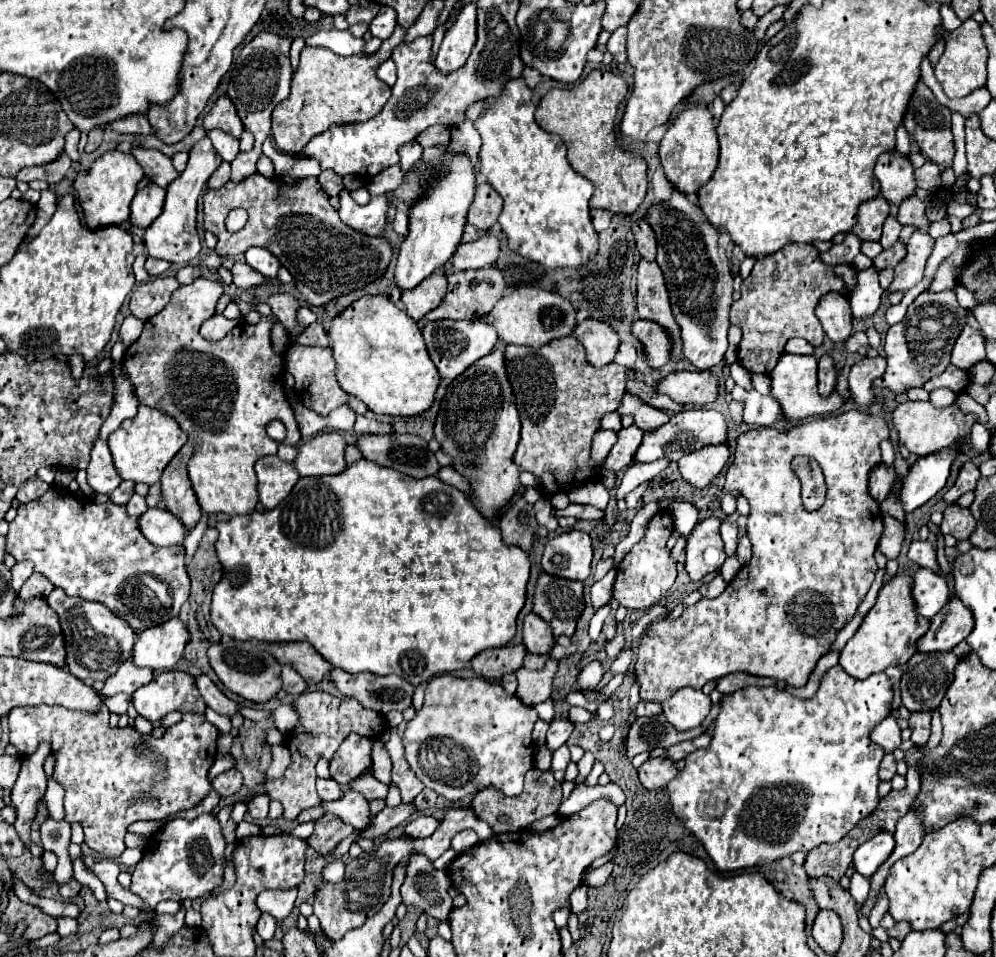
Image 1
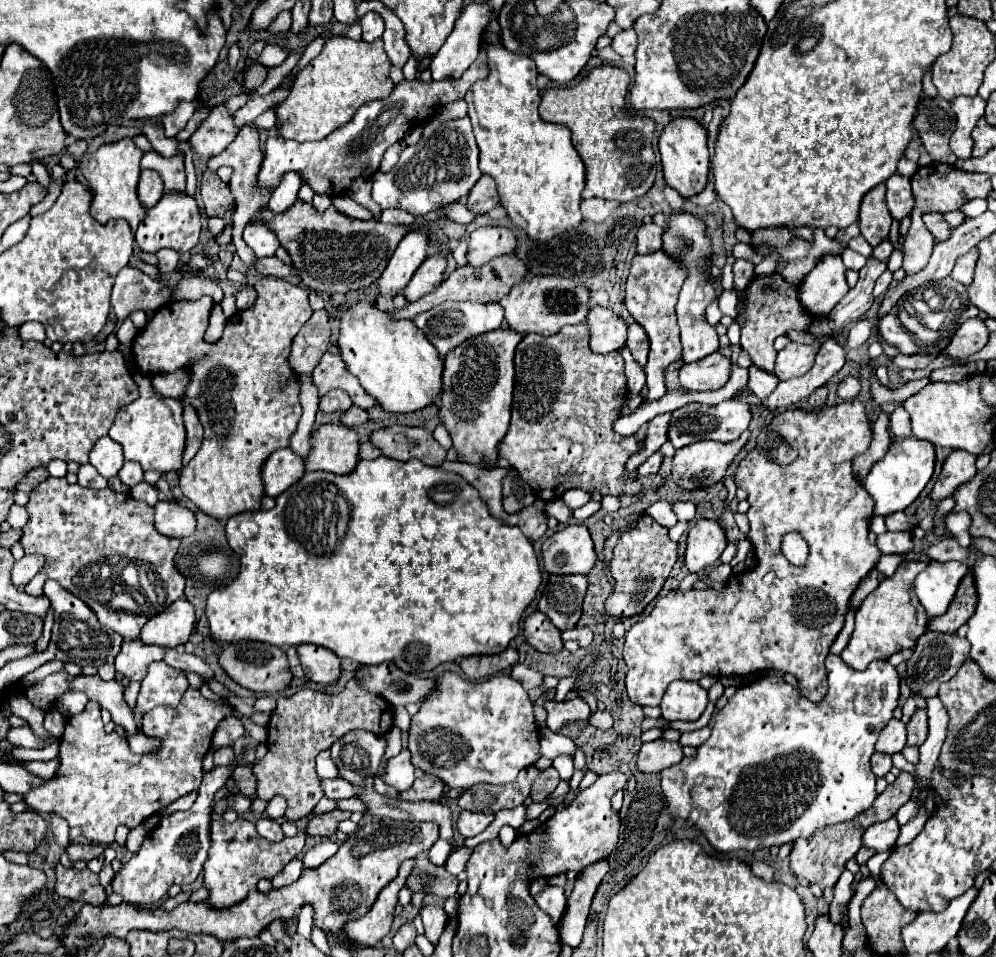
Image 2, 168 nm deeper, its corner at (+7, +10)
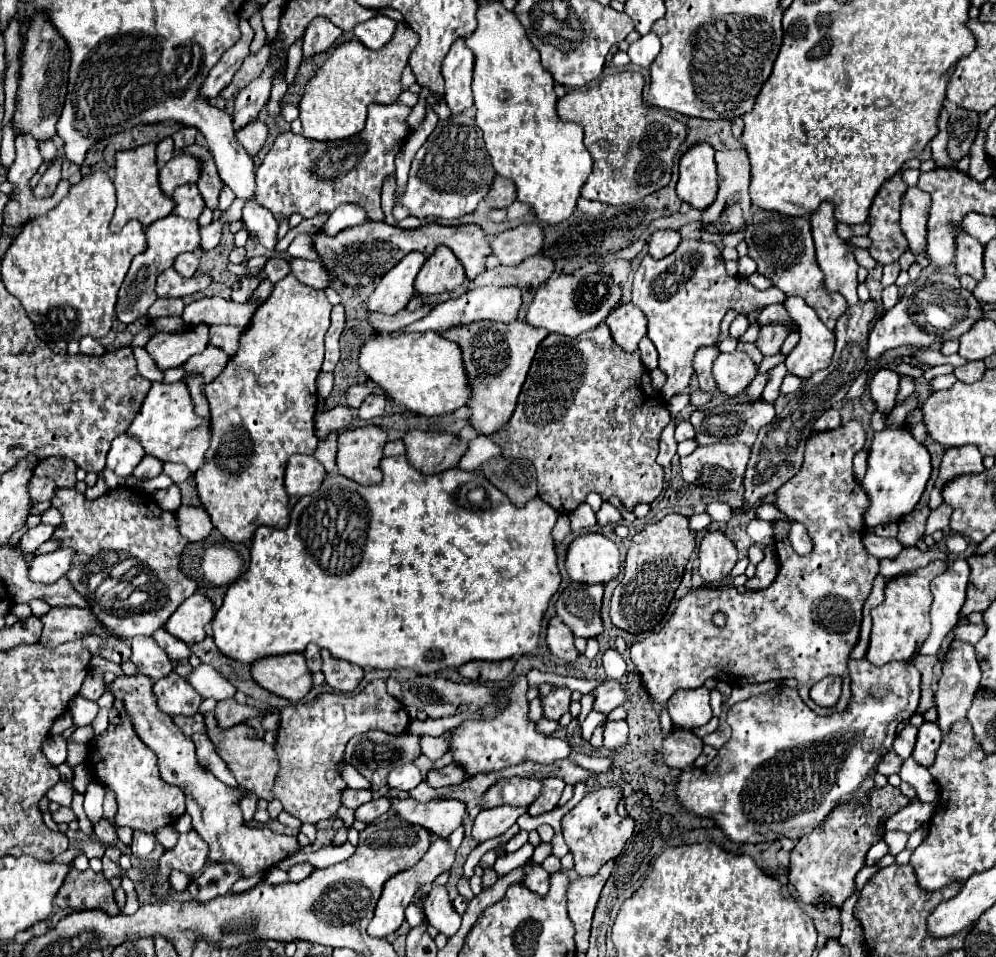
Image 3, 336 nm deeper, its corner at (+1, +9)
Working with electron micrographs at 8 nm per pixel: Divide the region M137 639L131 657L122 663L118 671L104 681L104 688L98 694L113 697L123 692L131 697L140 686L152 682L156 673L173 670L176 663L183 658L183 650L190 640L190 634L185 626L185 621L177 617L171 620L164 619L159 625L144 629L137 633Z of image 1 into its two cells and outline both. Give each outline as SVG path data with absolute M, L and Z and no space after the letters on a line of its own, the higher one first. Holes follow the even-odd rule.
M180 617L164 619L162 623L137 633L130 657L134 665L154 673L173 670L183 658L190 634Z
M131 659L124 661L112 676L104 681L104 688L98 694L107 697L123 692L128 696L132 696L140 686L149 684L155 678L156 673L148 668L139 668L133 664Z

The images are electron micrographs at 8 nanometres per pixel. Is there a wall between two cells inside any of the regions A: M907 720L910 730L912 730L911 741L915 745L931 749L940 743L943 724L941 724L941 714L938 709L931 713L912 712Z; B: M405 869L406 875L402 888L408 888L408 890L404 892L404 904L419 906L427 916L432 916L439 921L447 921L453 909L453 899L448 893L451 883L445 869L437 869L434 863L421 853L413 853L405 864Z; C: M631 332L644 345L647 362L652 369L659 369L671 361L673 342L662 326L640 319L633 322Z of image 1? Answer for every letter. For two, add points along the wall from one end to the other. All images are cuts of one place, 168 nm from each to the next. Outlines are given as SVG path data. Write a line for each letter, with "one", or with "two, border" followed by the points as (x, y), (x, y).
A: two, border (931, 713), (930, 732), (925, 745)
B: one
C: one

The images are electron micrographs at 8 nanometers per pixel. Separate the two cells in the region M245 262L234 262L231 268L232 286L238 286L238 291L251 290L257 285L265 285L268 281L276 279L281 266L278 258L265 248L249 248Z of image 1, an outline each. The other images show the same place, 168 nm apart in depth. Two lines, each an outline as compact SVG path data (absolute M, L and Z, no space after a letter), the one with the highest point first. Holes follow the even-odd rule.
M253 247L249 248L249 250L244 253L244 256L246 256L246 264L256 270L256 272L259 272L259 274L262 274L267 281L277 278L277 272L281 264L278 258L268 250L265 248Z
M234 262L231 268L232 273L232 286L238 286L238 291L251 290L257 285L265 285L268 281L264 279L262 274L256 272L253 268L248 266L246 262Z

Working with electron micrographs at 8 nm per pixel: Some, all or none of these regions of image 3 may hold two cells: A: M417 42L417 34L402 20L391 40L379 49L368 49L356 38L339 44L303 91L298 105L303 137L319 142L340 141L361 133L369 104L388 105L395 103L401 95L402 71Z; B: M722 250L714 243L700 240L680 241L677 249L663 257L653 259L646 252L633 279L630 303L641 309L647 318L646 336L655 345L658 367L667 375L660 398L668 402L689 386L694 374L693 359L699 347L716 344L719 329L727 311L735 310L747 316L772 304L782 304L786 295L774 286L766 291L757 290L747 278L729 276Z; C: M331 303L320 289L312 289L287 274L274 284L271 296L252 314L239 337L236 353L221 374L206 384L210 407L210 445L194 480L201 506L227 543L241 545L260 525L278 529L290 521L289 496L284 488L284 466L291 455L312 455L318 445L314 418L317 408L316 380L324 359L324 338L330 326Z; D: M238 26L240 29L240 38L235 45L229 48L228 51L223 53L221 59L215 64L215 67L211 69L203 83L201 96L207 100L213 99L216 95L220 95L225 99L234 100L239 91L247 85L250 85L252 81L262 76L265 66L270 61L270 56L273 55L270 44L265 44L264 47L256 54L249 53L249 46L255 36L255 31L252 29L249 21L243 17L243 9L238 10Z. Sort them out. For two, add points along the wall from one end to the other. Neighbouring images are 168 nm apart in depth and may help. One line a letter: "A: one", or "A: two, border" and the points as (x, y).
A: one
B: one
C: one
D: two, border (250, 54), (240, 64), (231, 80), (220, 93)

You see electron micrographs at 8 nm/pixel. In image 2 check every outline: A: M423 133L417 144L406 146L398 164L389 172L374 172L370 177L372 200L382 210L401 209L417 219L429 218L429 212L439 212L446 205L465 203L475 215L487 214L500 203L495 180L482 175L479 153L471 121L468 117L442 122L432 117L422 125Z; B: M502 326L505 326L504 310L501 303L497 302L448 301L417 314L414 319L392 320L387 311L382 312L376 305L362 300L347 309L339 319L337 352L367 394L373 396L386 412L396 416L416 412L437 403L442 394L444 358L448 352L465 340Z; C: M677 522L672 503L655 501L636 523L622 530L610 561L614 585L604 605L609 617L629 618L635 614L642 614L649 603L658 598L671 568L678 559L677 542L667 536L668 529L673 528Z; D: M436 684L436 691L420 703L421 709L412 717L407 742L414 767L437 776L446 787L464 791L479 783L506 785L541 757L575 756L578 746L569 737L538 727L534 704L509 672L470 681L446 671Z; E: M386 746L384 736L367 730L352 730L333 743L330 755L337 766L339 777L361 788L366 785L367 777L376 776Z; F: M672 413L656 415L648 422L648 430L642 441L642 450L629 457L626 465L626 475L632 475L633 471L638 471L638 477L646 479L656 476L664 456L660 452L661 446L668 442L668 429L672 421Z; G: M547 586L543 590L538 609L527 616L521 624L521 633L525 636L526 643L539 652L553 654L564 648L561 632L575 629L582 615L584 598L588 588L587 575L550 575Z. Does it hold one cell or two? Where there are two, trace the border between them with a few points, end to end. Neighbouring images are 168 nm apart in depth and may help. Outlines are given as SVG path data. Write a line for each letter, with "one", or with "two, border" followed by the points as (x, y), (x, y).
A: two, border (481, 174), (471, 188), (463, 202)
B: two, border (412, 319), (428, 339), (443, 359)
C: two, border (645, 514), (651, 515), (667, 529)
D: two, border (539, 728), (539, 753), (542, 756)
E: one
F: two, border (659, 451), (656, 450), (645, 459), (637, 467), (638, 470)
G: two, border (537, 609), (549, 620), (559, 631)

